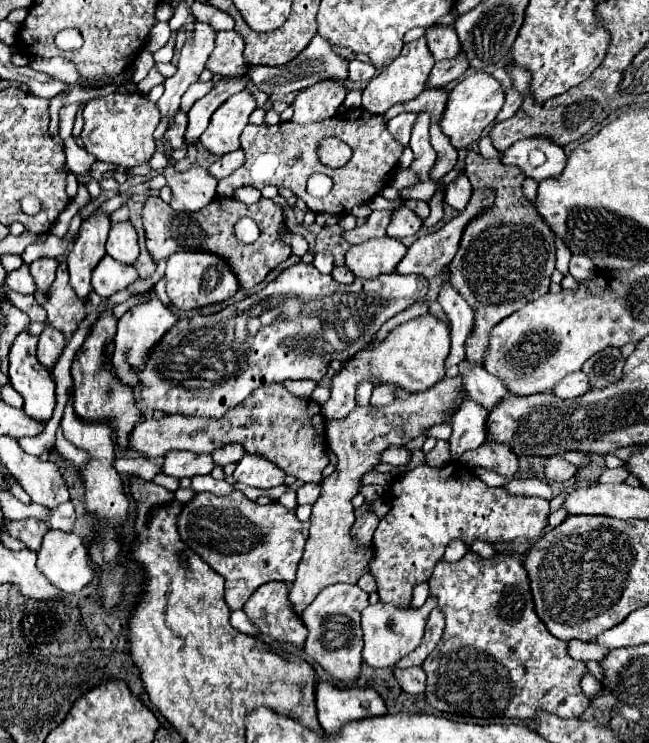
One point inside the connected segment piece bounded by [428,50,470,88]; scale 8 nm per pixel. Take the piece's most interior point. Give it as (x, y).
(445, 71)

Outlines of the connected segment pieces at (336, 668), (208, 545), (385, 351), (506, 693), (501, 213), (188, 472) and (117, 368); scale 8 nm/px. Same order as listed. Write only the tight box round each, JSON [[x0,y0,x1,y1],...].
[[302,584,368,686],[178,490,308,610],[322,316,450,418],[422,552,588,722],[448,150,556,364],[162,452,214,478],[112,288,178,386]]

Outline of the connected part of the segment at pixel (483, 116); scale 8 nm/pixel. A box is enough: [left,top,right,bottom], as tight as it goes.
[440,72,504,148]

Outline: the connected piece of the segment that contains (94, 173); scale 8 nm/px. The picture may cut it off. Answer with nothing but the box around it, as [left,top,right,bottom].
[91,159,118,181]

